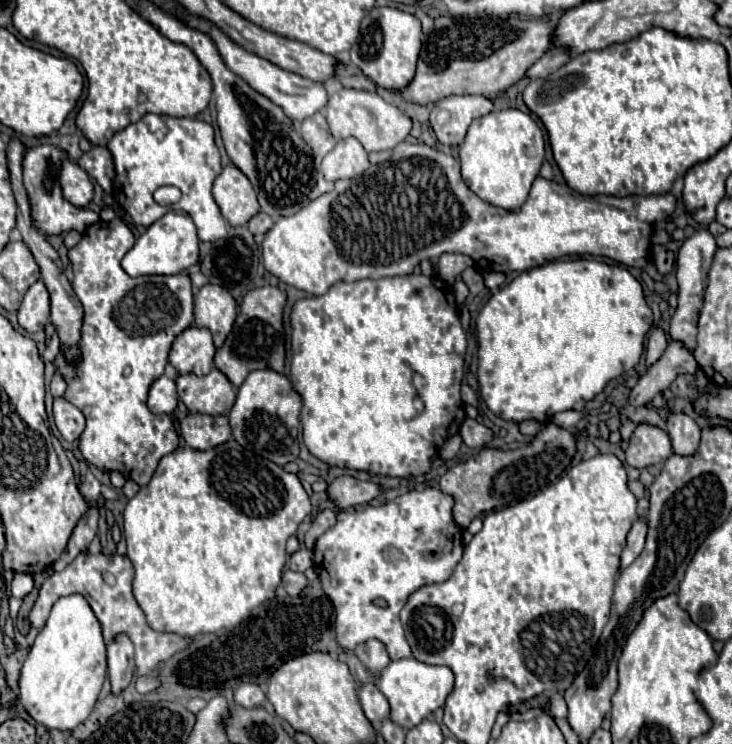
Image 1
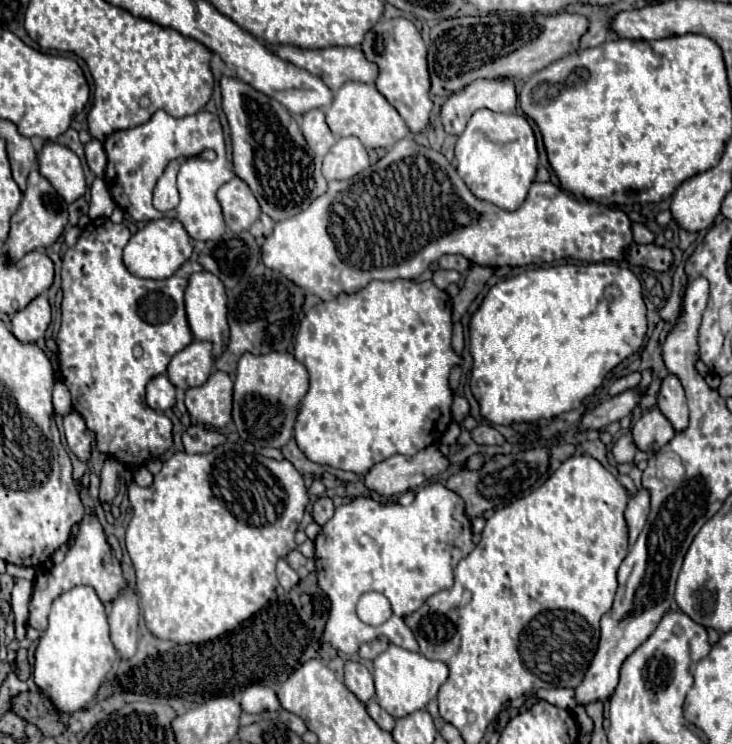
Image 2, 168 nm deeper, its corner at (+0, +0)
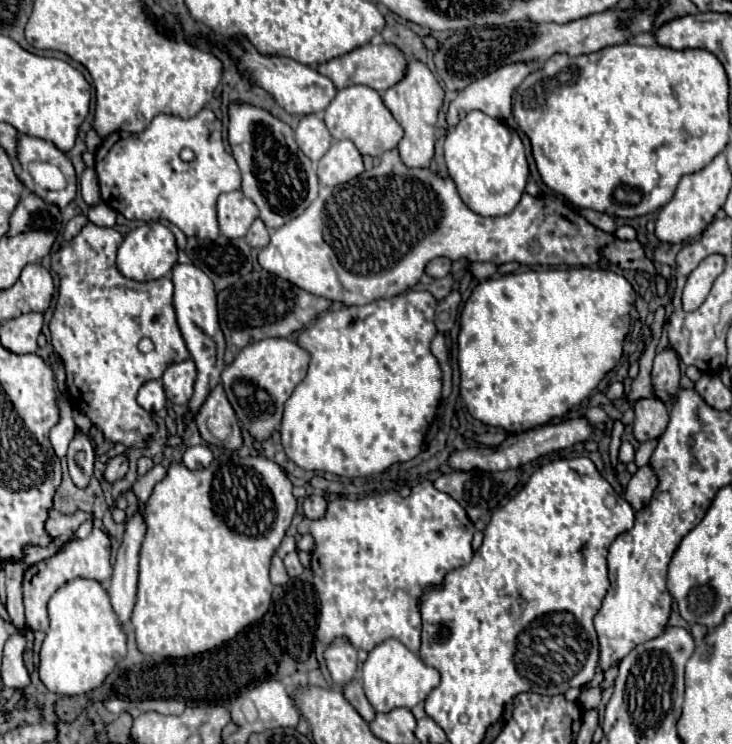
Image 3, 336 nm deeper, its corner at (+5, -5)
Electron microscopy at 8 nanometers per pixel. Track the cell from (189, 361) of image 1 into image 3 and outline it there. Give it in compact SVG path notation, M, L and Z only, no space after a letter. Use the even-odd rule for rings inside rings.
M191 359L169 365L163 373L163 379L161 379L169 401L173 401L177 405L189 403L189 399L193 395L195 377L197 377L197 367Z

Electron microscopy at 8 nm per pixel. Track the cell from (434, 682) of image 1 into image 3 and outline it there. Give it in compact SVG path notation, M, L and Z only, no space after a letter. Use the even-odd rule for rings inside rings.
M389 639L369 653L361 669L361 681L365 695L377 713L393 711L395 707L413 709L417 703L425 701L425 697L439 685L439 671L427 667L421 657L413 655L407 647L403 647L403 643Z

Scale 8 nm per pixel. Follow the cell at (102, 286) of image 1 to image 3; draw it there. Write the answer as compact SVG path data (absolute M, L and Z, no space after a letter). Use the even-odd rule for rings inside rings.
M87 223L81 233L69 241L63 249L53 253L51 267L59 275L59 299L49 323L53 349L59 353L67 373L67 393L73 409L83 411L91 423L101 431L103 439L109 443L123 443L127 449L139 449L147 445L147 439L159 429L151 413L147 413L137 403L137 391L145 381L159 379L171 363L179 363L189 357L185 353L185 341L177 327L173 309L173 281L161 277L155 281L139 283L123 277L115 265L115 255L123 235L109 227L97 227ZM141 337L149 337L155 349L147 355L137 351Z

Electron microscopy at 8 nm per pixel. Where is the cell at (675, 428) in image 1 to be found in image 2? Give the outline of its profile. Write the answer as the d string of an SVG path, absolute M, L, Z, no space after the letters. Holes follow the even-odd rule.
M668 374L662 380L660 392L658 392L658 408L672 422L676 432L680 432L680 430L684 430L684 426L688 426L688 406L686 406L684 388L682 388L678 376Z

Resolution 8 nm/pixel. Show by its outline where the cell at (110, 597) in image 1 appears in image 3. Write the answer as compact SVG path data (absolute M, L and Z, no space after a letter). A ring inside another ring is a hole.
M93 529L89 533L89 537L71 541L57 555L37 563L37 569L35 569L35 565L29 567L25 571L25 577L23 577L23 603L25 603L25 623L27 623L27 627L31 631L47 631L49 629L47 601L51 599L51 595L59 587L63 587L71 579L79 579L79 577L81 579L95 579L101 585L105 585L111 579L111 573L113 573L113 567L111 567L111 561L109 561L109 551L111 551L109 537L101 529Z

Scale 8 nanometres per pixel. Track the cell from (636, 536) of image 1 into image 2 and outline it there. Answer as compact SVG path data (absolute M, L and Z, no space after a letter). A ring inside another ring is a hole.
M642 488L642 490L638 490L630 498L628 508L626 508L626 522L628 522L628 530L630 530L630 544L638 538L640 530L644 528L648 512L650 512L650 494L648 494L646 488Z

